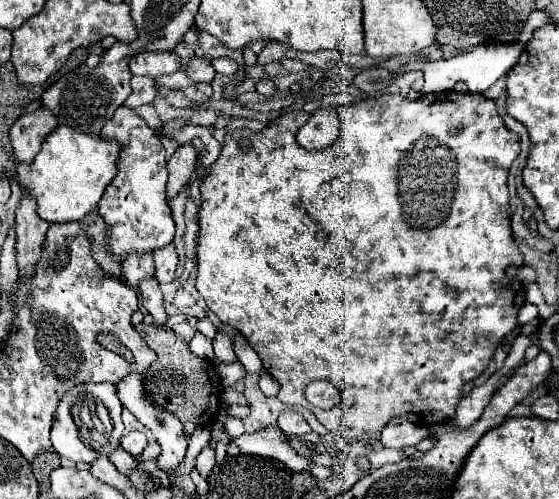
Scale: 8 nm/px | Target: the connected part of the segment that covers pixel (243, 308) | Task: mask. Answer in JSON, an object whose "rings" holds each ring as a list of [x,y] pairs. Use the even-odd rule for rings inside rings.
{"rings":[[[456,90],[426,94],[416,100],[384,94],[342,106],[340,136],[332,146],[322,150],[306,150],[296,142],[296,134],[308,122],[308,118],[310,114],[304,110],[286,112],[272,120],[260,132],[242,128],[226,134],[224,148],[218,160],[210,166],[210,176],[204,184],[200,184],[202,208],[200,238],[196,248],[196,288],[206,300],[208,308],[222,320],[222,324],[230,324],[240,330],[240,334],[244,334],[248,344],[260,356],[264,370],[280,382],[278,400],[294,408],[312,410],[316,418],[334,434],[340,434],[344,438],[374,434],[380,432],[394,416],[406,416],[414,420],[418,418],[418,426],[432,426],[454,418],[462,386],[466,382],[474,382],[484,372],[494,356],[496,346],[518,326],[518,310],[526,302],[526,292],[522,292],[524,286],[520,282],[506,280],[508,266],[522,266],[522,256],[510,230],[510,206],[506,186],[508,168],[520,154],[520,136],[506,128],[504,120],[496,112],[494,100],[486,98],[484,94]],[[452,126],[460,128],[452,132]],[[242,138],[252,140],[252,152],[240,150]],[[326,378],[340,390],[340,402],[330,410],[312,406],[304,394],[310,382]]]}

